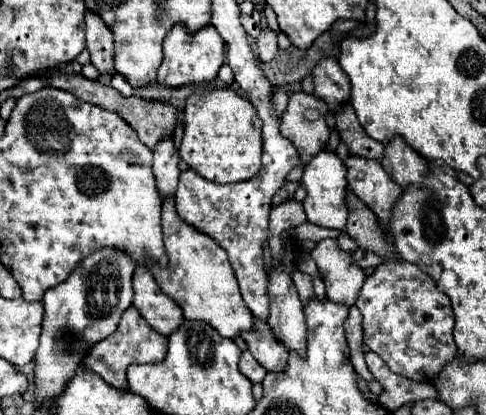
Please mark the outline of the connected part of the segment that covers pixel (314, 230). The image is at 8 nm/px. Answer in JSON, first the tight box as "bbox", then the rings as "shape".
{"bbox":[295,223,339,243],"shape":[[[303,223],[299,229],[295,229],[295,233],[297,233],[297,239],[301,239],[301,241],[315,241],[315,243],[321,241],[321,239],[329,239],[329,237],[337,239],[339,237],[339,233],[333,233],[331,229],[317,227],[313,223]]]}

